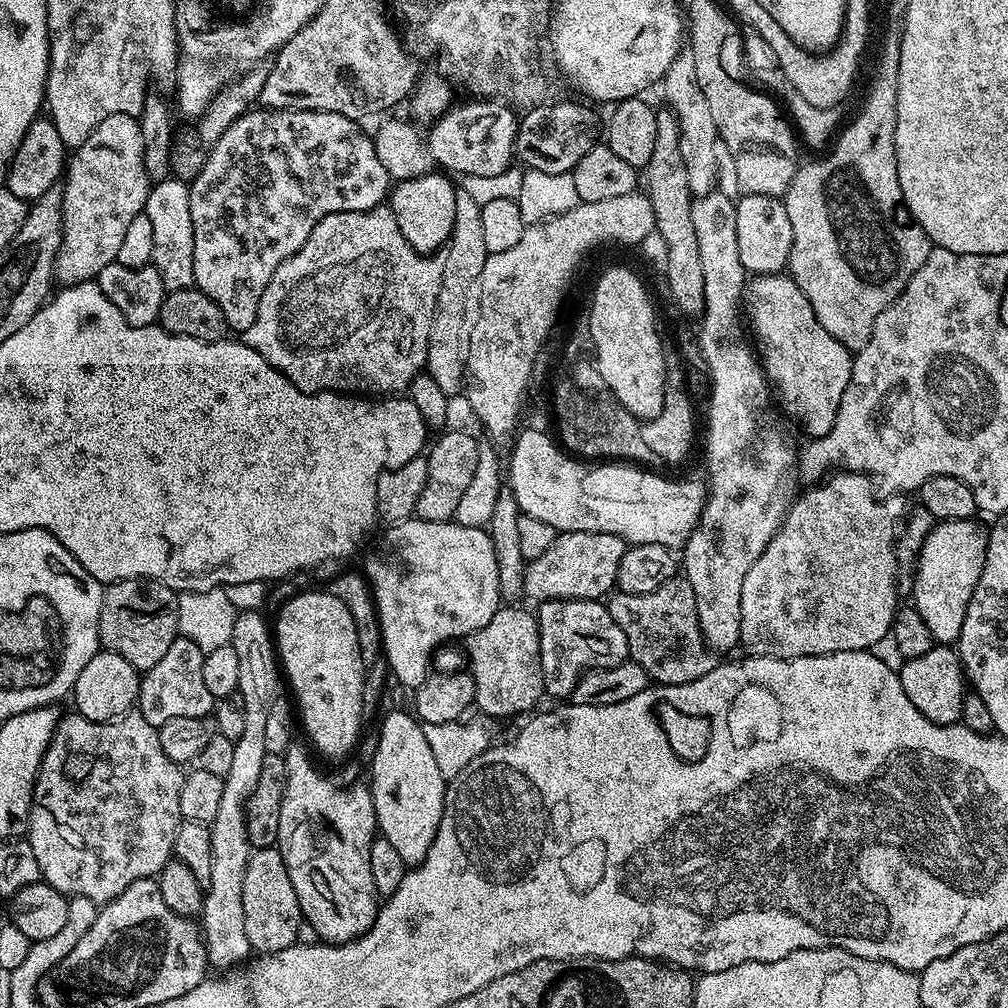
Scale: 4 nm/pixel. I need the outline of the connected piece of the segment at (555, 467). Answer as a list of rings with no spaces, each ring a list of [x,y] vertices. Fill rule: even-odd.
[[[536,428],[522,432],[515,437],[512,461],[506,464],[506,480],[523,515],[538,518],[538,522],[550,522],[557,533],[597,532],[624,536],[627,528],[635,526],[636,492],[628,488],[627,463],[600,462],[589,466],[583,459],[561,450],[551,435],[548,437]]]

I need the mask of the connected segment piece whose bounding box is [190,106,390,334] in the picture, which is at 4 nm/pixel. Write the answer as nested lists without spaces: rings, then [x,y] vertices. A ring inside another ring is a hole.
[[[263,106],[253,107],[244,112],[226,130],[216,144],[207,149],[207,156],[199,174],[190,181],[190,222],[194,222],[194,278],[195,287],[202,294],[206,294],[214,302],[218,302],[218,310],[226,318],[229,329],[233,333],[242,334],[250,326],[254,326],[254,318],[258,318],[258,302],[262,302],[262,290],[274,278],[274,270],[286,262],[310,238],[310,230],[326,214],[338,214],[339,212],[368,212],[372,208],[379,208],[389,199],[390,177],[386,166],[378,158],[376,141],[371,135],[368,136],[360,129],[361,125],[355,120],[346,118],[342,114],[333,112],[319,112],[318,110],[290,110],[289,108],[266,108]]]

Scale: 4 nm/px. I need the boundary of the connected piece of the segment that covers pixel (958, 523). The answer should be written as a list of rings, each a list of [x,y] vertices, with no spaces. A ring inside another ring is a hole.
[[[973,518],[933,523],[920,548],[911,603],[918,614],[922,614],[922,622],[926,622],[936,644],[952,646],[959,641],[968,603],[970,598],[974,598],[974,586],[978,586],[978,578],[982,578],[982,566],[986,566],[988,528],[978,521]]]

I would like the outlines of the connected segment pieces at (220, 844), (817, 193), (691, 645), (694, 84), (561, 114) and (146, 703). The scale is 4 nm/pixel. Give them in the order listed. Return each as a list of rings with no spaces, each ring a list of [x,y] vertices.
[[[241,611],[234,622],[231,642],[234,654],[238,654],[236,691],[244,703],[246,727],[242,730],[242,738],[234,742],[230,774],[223,776],[218,818],[214,818],[210,825],[210,886],[205,891],[204,910],[198,920],[204,934],[209,965],[213,969],[220,968],[216,970],[235,969],[253,955],[246,938],[246,922],[242,919],[242,878],[246,878],[246,862],[254,851],[246,834],[244,807],[248,805],[250,794],[254,794],[254,786],[258,786],[262,758],[269,755],[266,750],[266,717],[270,706],[274,706],[278,699],[279,692],[276,691],[280,688],[280,680],[282,684],[282,668],[278,663],[274,632],[269,621],[267,624],[262,616],[259,611]]]
[[[894,30],[884,40],[884,49],[880,52],[880,61],[876,64],[876,81],[872,84],[872,89],[868,92],[868,97],[864,100],[864,105],[860,108],[860,113],[852,120],[852,125],[841,131],[835,137],[831,145],[829,154],[825,160],[812,160],[809,164],[801,163],[797,167],[794,178],[790,182],[788,191],[784,193],[782,199],[786,206],[786,218],[790,218],[790,234],[792,235],[792,245],[790,246],[790,258],[788,259],[787,275],[791,276],[792,281],[806,294],[818,322],[822,322],[822,327],[826,334],[830,334],[842,346],[846,346],[849,352],[855,354],[861,352],[870,342],[870,334],[874,334],[874,322],[878,322],[878,316],[886,306],[890,306],[892,301],[897,300],[906,290],[910,278],[926,262],[926,258],[933,250],[933,243],[928,239],[927,234],[913,220],[912,215],[904,204],[902,186],[898,186],[898,166],[896,165],[896,147],[894,146],[894,134],[896,133],[896,107],[898,106],[898,94],[896,93],[896,83],[898,82],[898,58],[900,57],[900,32]]]
[[[673,578],[658,590],[650,590],[650,594],[617,597],[614,615],[626,634],[629,657],[641,664],[657,685],[689,684],[716,668],[718,656],[702,638],[694,589],[687,578]]]
[[[680,51],[676,60],[670,62],[670,70],[666,70],[662,81],[663,88],[663,103],[671,108],[680,123],[682,162],[686,162],[686,178],[690,182],[693,197],[710,194],[717,187],[716,175],[720,172],[719,166],[716,165],[718,133],[714,126],[714,118],[710,115],[710,105],[706,103],[706,94],[702,94],[702,86],[698,86],[698,73],[694,70],[691,51]]]
[[[537,103],[529,107],[525,116],[519,117],[516,126],[515,159],[525,165],[525,169],[542,174],[571,174],[590,154],[590,150],[598,142],[602,132],[602,124],[584,104],[544,104]]]
[[[177,635],[174,642],[170,642],[170,650],[150,669],[140,677],[140,699],[138,710],[156,729],[162,727],[170,718],[205,717],[213,711],[214,698],[210,690],[206,690],[206,682],[202,682],[202,662],[204,651],[188,636]]]

